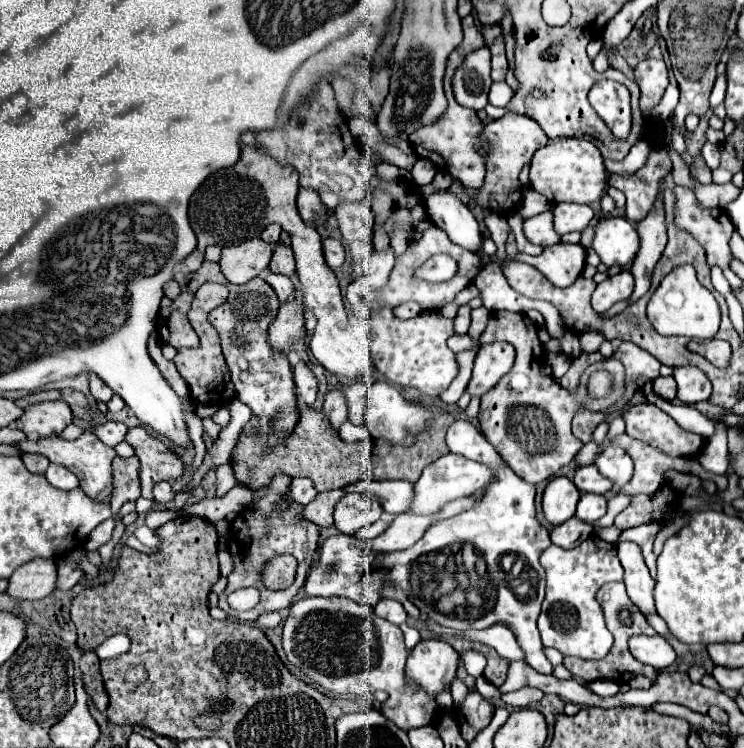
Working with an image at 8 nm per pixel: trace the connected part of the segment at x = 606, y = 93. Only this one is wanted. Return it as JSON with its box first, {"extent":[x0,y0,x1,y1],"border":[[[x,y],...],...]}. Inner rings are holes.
{"extent":[590,79,630,139],"border":[[[600,79],[590,89],[590,105],[612,127],[616,139],[626,139],[630,133],[630,93],[624,85]],[[604,109],[604,111],[602,111]]]}

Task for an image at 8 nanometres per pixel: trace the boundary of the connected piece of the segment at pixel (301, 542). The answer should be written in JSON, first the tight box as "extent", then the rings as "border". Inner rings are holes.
{"extent":[218,475,318,623],"border":[[[276,475],[274,481],[272,481],[272,487],[268,487],[268,495],[266,495],[264,499],[252,503],[252,507],[248,507],[246,511],[242,511],[242,513],[236,517],[236,521],[232,521],[232,525],[230,525],[228,547],[230,547],[230,553],[232,553],[232,559],[234,559],[234,565],[236,565],[236,567],[234,567],[234,573],[228,577],[228,587],[226,587],[226,591],[220,595],[218,607],[224,609],[230,617],[234,617],[234,619],[238,619],[238,621],[250,621],[250,623],[252,623],[252,621],[256,621],[256,617],[260,617],[262,613],[282,611],[282,609],[290,607],[292,601],[294,601],[294,597],[296,597],[296,593],[298,593],[298,589],[304,585],[304,579],[306,579],[306,575],[308,575],[308,569],[310,569],[310,563],[312,563],[312,553],[314,553],[316,547],[318,547],[318,527],[312,525],[312,523],[308,523],[306,519],[302,519],[302,509],[304,509],[302,505],[298,505],[298,503],[286,503],[286,501],[282,499],[284,493],[288,491],[288,485],[290,485],[290,479],[288,479],[288,477]],[[276,499],[280,501],[280,509],[276,511],[274,519],[266,525],[264,515],[266,515],[268,511],[274,513],[272,505],[274,505]],[[276,555],[294,555],[294,557],[298,559],[296,579],[294,579],[292,587],[288,587],[286,591],[272,591],[272,589],[264,587],[264,583],[262,583],[262,579],[260,579],[260,573],[262,573],[262,569],[264,569],[264,563],[268,563],[268,561],[274,559]],[[240,587],[256,587],[256,589],[262,593],[260,603],[258,603],[254,609],[244,611],[244,613],[242,613],[242,611],[234,611],[234,609],[228,605],[228,601],[226,601],[226,597],[228,597],[232,591],[240,589]]]}

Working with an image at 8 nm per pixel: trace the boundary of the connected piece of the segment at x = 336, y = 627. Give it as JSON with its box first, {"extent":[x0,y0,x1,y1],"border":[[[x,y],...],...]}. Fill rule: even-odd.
{"extent":[282,597,438,731],"border":[[[302,597],[290,607],[290,615],[284,621],[282,645],[292,665],[296,665],[310,681],[318,683],[320,687],[324,687],[334,695],[372,697],[376,691],[386,691],[390,699],[382,703],[382,713],[404,731],[430,725],[438,715],[436,701],[424,695],[424,691],[410,685],[404,675],[408,651],[404,647],[404,637],[400,627],[388,623],[382,617],[376,617],[376,613],[370,607],[364,607],[346,597]]]}

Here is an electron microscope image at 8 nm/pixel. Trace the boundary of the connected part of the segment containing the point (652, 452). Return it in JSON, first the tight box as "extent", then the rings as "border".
{"extent":[616,433,728,495],"border":[[[626,433],[618,435],[616,443],[620,443],[620,447],[626,453],[630,453],[630,457],[634,461],[634,477],[622,489],[622,493],[626,493],[626,495],[638,495],[638,493],[652,495],[652,493],[656,493],[664,483],[662,475],[666,469],[678,469],[680,473],[692,473],[704,481],[710,479],[720,487],[720,491],[724,491],[728,485],[726,475],[716,475],[716,473],[704,471],[700,463],[688,463],[688,459],[684,459],[684,457],[670,457],[670,455],[656,451],[654,447],[642,443],[642,441],[628,437]]]}

